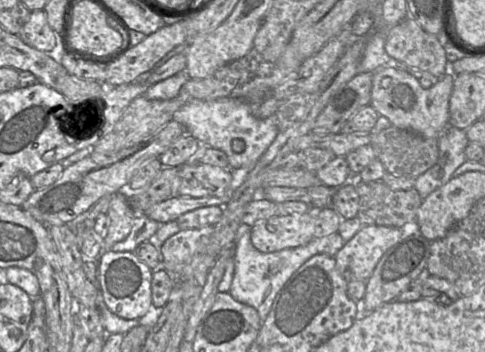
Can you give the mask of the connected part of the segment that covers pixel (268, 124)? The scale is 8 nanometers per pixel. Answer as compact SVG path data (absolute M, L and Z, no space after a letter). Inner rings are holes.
M242 98L192 100L178 109L172 119L182 124L186 133L197 139L201 145L223 151L228 157L231 171L239 168L253 168L279 133L278 119L275 114L260 118L253 113L253 105ZM234 139L245 142L246 147L243 152L233 151Z

